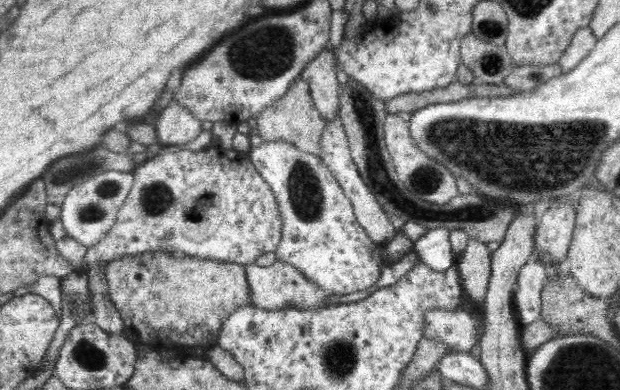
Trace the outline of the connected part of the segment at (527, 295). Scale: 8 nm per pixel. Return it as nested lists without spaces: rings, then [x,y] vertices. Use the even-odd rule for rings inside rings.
[[[530,259],[521,267],[513,296],[516,316],[521,326],[531,325],[541,319],[541,292],[548,277],[549,271],[535,259]]]

